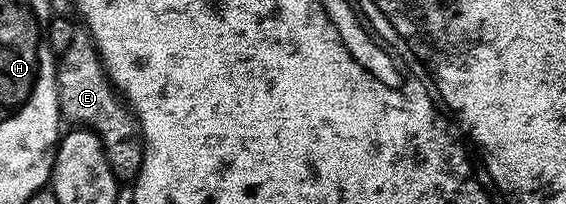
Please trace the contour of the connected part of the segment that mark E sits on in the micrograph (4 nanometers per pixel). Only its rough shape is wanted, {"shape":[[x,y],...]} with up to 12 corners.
{"shape":[[87,31],[57,60],[70,125],[97,133],[117,181],[136,181],[145,142]]}

